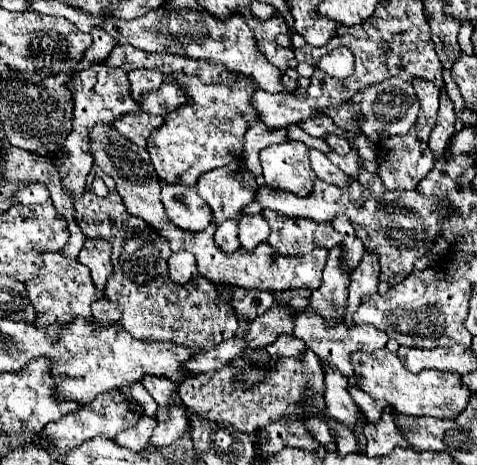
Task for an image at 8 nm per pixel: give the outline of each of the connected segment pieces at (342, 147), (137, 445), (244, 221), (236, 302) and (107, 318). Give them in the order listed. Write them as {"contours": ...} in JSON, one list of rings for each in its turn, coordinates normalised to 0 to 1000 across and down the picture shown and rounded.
{"contours":[[[[690,290],[681,303],[686,303],[686,312],[690,312],[698,325],[711,325],[715,333],[727,333],[727,329],[740,325],[736,312],[732,312],[732,303],[727,303],[723,295],[715,295],[715,290]]],[[[300,892],[300,897],[287,905],[287,914],[279,914],[275,923],[254,927],[254,931],[241,940],[241,948],[245,948],[245,957],[258,957],[258,961],[270,957],[270,966],[300,966],[300,961],[308,957],[312,940],[317,940],[325,914],[329,914],[329,905],[325,905],[321,897]]],[[[514,462],[501,475],[501,523],[509,535],[535,535],[543,523],[560,518],[564,484],[547,462]]],[[[488,622],[488,665],[514,682],[514,686],[535,686],[539,677],[551,677],[572,660],[572,634],[568,630],[547,630],[539,622]]],[[[208,643],[195,652],[195,682],[199,690],[208,690],[212,699],[229,699],[229,695],[241,695],[245,682],[254,682],[254,673],[245,669],[245,660],[237,652],[229,652],[224,643]]]]}

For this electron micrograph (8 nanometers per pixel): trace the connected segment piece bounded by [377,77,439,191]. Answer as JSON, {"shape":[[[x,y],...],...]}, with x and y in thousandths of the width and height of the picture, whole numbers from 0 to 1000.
{"shape":[[[874,166],[874,174],[862,174],[878,213],[878,252],[874,265],[866,269],[866,277],[849,290],[824,290],[816,295],[803,312],[795,312],[795,329],[790,329],[790,355],[795,355],[795,381],[807,394],[807,402],[816,411],[832,411],[832,406],[870,406],[874,394],[908,363],[912,346],[908,333],[895,316],[895,299],[899,286],[912,269],[916,256],[916,234],[920,234],[920,187],[912,187],[904,174],[891,174],[883,166]]]}

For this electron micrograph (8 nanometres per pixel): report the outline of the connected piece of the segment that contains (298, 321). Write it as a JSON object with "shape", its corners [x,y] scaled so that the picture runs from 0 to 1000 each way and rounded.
{"shape":[[[614,669],[614,725],[639,733],[644,751],[652,751],[665,768],[690,776],[694,785],[702,785],[719,806],[740,806],[740,789],[736,789],[736,759],[744,755],[765,755],[765,759],[782,759],[790,751],[803,751],[811,738],[811,720],[803,712],[795,712],[782,699],[740,699],[740,703],[723,703],[719,695],[706,695],[698,703],[686,703],[677,695],[677,686],[669,677],[652,677],[644,669]]]}

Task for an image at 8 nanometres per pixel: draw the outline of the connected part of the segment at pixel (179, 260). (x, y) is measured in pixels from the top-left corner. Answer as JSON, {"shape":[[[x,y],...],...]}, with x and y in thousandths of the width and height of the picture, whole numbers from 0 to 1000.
{"shape":[[[388,540],[358,544],[350,566],[354,566],[354,600],[371,613],[388,613],[417,591],[409,574],[409,553],[400,544],[388,544]]]}

